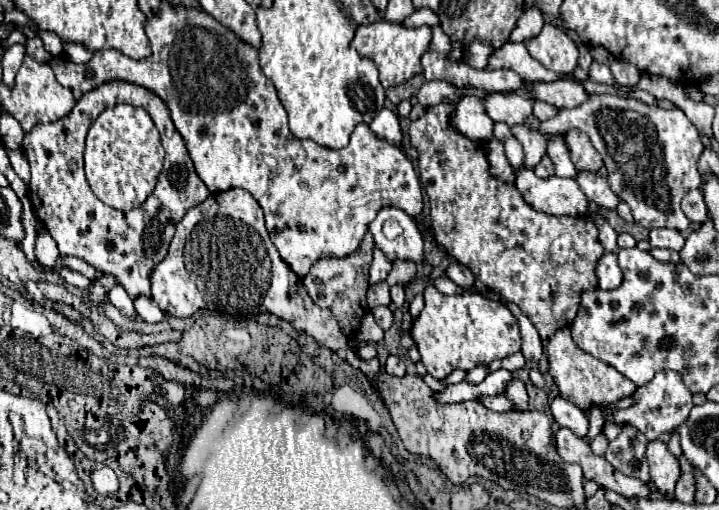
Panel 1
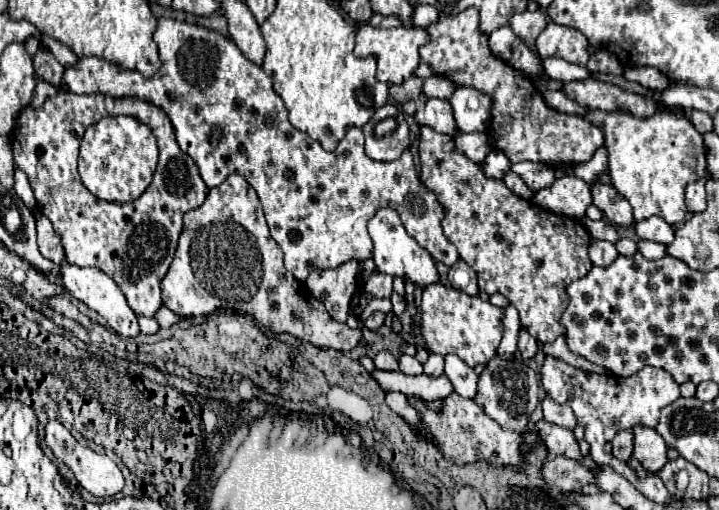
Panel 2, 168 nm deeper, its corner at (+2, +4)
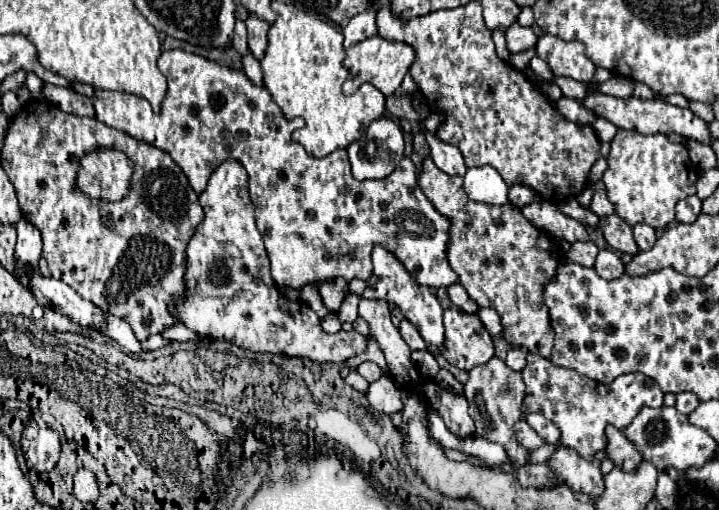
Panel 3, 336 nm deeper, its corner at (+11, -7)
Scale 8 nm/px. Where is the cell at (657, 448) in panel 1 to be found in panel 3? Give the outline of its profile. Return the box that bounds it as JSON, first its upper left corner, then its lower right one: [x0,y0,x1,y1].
[605,426,643,472]

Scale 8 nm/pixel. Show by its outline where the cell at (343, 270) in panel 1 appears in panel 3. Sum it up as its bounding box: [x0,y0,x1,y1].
[301,284,329,318]

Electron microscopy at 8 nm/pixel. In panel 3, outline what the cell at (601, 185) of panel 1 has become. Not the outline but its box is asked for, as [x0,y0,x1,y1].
[599,214,639,254]

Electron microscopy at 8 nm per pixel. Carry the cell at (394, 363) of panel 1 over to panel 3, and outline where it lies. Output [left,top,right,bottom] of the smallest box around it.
[357,362,381,382]

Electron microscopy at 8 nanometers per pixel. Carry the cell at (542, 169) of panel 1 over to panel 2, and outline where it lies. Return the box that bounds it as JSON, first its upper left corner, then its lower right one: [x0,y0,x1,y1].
[512,161,556,191]

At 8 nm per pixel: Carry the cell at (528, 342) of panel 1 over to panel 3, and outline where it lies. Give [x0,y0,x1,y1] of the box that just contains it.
[505,348,525,370]

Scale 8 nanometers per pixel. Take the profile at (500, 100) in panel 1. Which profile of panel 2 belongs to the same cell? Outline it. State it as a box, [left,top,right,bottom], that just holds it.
[448,87,490,133]

